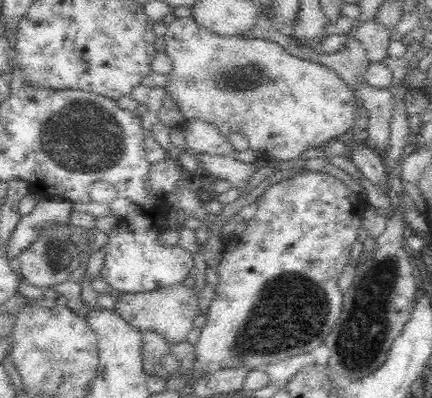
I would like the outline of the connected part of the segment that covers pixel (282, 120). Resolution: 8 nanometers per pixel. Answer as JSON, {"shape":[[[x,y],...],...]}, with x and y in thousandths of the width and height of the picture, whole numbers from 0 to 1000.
{"shape":[[[417,43],[403,48],[394,63],[387,65],[384,83],[375,93],[380,101],[380,128],[398,153],[400,171],[396,181],[384,188],[389,209],[377,219],[387,236],[396,239],[400,254],[412,264],[412,274],[426,289],[428,304],[449,304],[449,299],[468,299],[475,309],[486,309],[502,319],[502,324],[521,342],[537,334],[563,337],[579,362],[579,374],[586,379],[616,382],[632,405],[671,405],[692,402],[701,394],[727,384],[741,374],[745,364],[759,359],[764,352],[794,349],[806,342],[822,319],[831,299],[831,264],[826,264],[824,246],[819,246],[819,226],[778,186],[778,181],[743,158],[722,156],[722,151],[704,151],[676,141],[648,116],[641,106],[611,101],[604,95],[567,95],[556,90],[514,90],[486,78],[472,65],[463,65],[444,43]]]}

